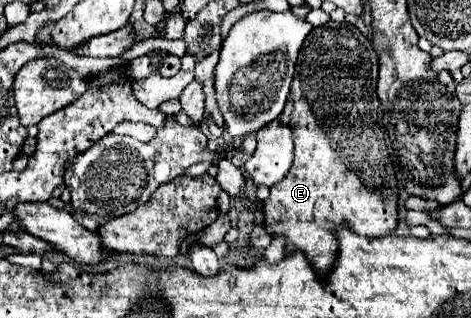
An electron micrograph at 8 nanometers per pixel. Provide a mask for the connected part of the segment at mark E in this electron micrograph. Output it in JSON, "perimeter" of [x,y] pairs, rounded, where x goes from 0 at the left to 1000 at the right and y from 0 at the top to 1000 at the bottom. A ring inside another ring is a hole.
{"perimeter":[[[701,66],[658,97],[633,179],[616,305],[594,362],[599,387],[624,406],[624,513],[611,550],[573,588],[573,619],[561,632],[561,720],[577,745],[607,752],[607,796],[650,796],[650,814],[675,858],[701,858],[701,833],[713,821],[718,708],[739,708],[739,720],[773,745],[820,745],[845,714],[845,569],[803,393],[807,318],[798,255],[803,173],[790,129],[760,85],[735,66]]]}

